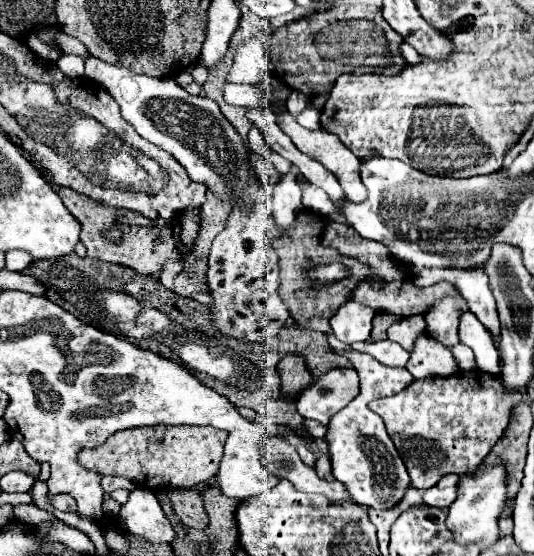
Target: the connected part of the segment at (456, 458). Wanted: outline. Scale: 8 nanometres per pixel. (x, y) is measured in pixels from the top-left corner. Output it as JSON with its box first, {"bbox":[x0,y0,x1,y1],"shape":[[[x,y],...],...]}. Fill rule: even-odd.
{"bbox":[377,370,511,488],"shape":[[[467,370],[447,378],[415,380],[415,384],[399,394],[379,400],[377,414],[383,418],[393,444],[403,456],[411,486],[431,488],[441,476],[449,472],[465,474],[483,462],[503,436],[509,406],[511,400],[503,396],[499,376]]]}

